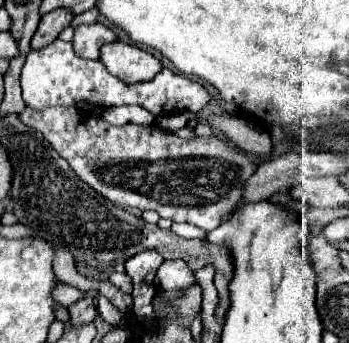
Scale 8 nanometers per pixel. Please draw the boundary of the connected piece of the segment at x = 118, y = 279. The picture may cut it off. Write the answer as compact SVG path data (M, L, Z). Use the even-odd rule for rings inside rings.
M113 271L109 276L108 280L119 288L123 293L131 295L133 292L132 280L126 273L118 273Z

